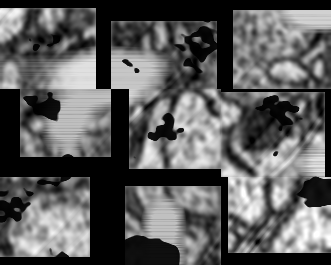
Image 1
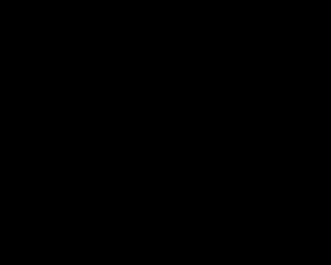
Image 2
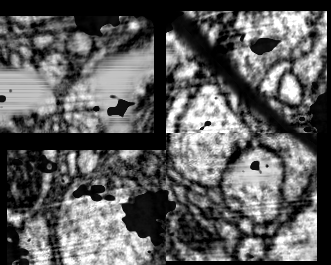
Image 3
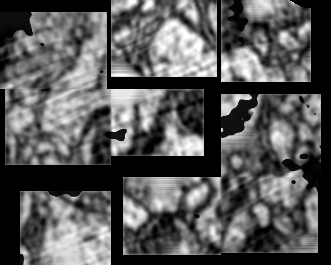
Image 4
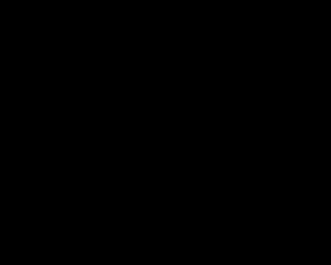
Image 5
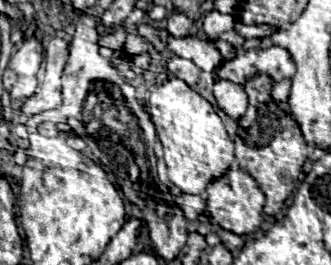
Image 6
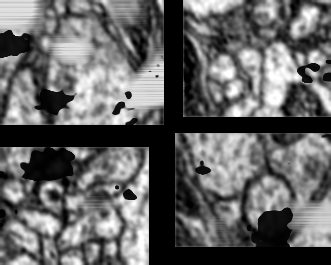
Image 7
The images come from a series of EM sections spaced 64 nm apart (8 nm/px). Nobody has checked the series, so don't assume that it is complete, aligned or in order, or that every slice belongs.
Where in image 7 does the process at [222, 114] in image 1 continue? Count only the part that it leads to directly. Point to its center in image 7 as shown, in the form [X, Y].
[73, 264]

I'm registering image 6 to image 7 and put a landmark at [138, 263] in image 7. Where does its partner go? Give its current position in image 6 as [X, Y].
[304, 114]

